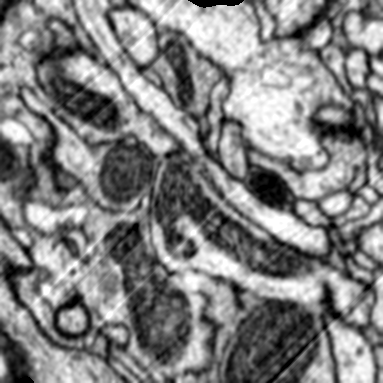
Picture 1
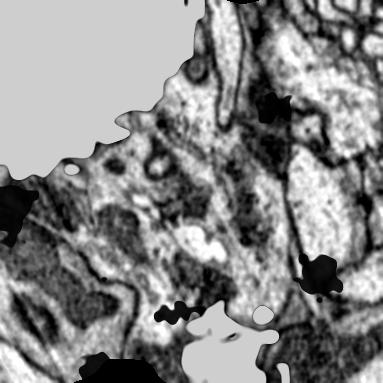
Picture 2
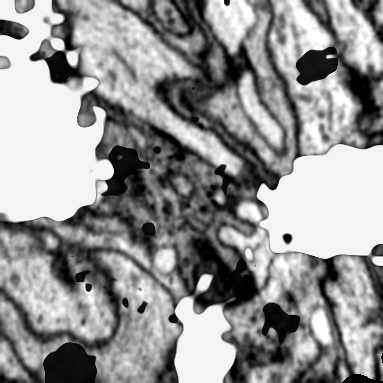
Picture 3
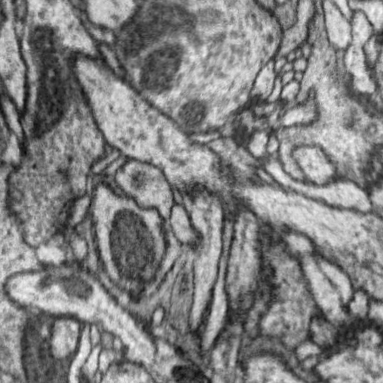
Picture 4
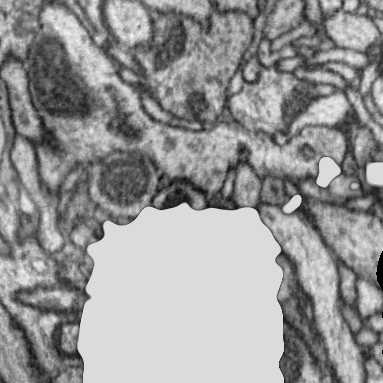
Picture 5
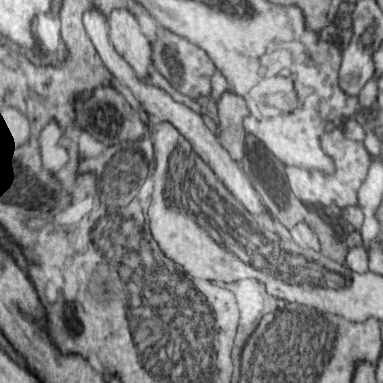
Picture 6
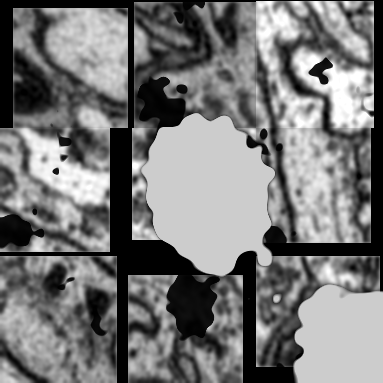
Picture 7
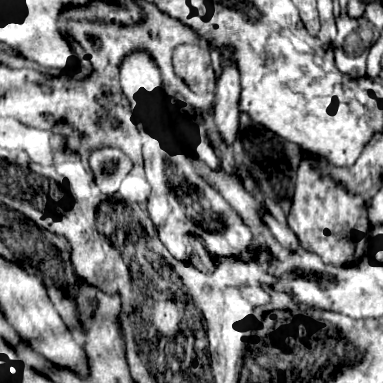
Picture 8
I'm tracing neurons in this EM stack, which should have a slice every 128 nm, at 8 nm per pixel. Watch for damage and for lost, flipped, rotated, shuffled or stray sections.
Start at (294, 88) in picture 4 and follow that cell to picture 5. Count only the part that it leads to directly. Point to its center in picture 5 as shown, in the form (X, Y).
(323, 77)

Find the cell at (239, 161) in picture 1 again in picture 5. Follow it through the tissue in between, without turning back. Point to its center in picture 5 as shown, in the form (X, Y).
(248, 188)

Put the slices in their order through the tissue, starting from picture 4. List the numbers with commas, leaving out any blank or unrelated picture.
4, 5, 1, 6, 8, 2, 7, 3

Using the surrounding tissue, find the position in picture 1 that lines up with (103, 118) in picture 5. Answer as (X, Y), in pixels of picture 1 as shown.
(110, 113)

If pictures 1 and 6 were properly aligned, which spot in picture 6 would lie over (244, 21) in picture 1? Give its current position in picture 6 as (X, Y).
(260, 16)

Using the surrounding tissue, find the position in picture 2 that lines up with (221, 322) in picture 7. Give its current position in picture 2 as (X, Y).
(234, 303)

